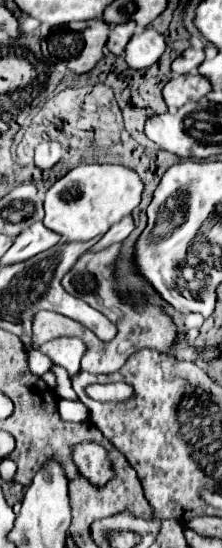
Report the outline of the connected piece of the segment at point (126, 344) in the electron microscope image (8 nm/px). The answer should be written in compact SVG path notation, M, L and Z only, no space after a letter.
M111 245L99 253L87 251L75 263L75 267L63 277L65 291L69 291L75 297L81 297L85 303L89 303L93 309L97 309L99 313L103 313L109 321L113 321L117 325L117 335L113 341L101 341L95 337L95 333L87 331L87 327L83 327L81 323L71 321L59 313L51 313L51 311L39 311L33 321L33 323L63 323L63 337L83 339L87 345L87 353L81 359L81 369L87 373L113 373L113 371L121 369L125 359L131 353L135 353L137 349L157 349L157 351L169 355L171 349L179 343L177 325L163 311L161 305L147 303L141 307L141 305L133 305L133 303L127 303L121 299L121 295L117 291L117 279L115 279L115 263L117 263L119 251L121 251L121 245Z

